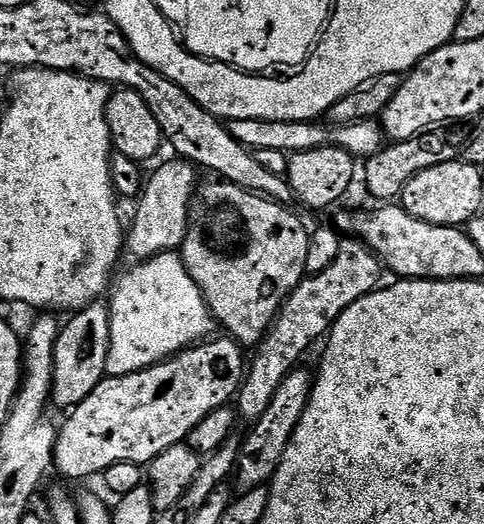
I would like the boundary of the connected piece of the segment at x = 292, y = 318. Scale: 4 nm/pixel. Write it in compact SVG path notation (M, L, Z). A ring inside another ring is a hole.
M351 236L341 241L341 252L337 252L337 260L329 264L325 272L304 277L279 309L279 315L254 351L255 359L252 362L250 359L249 369L237 395L237 414L242 421L244 418L247 424L254 424L275 399L277 388L281 388L281 380L285 380L285 376L289 376L289 372L302 363L299 361L303 353L319 337L322 339L352 306L374 295L380 285L379 270L381 263L377 255L364 242Z

